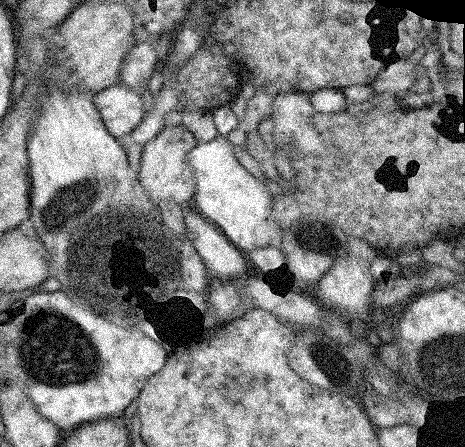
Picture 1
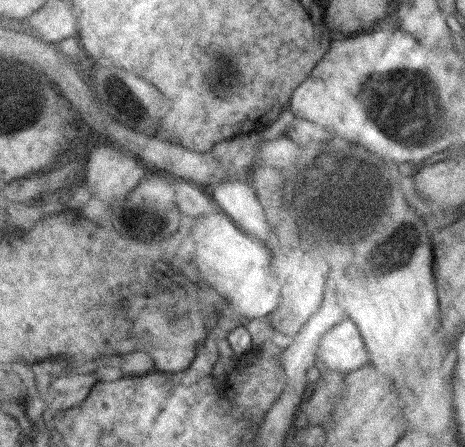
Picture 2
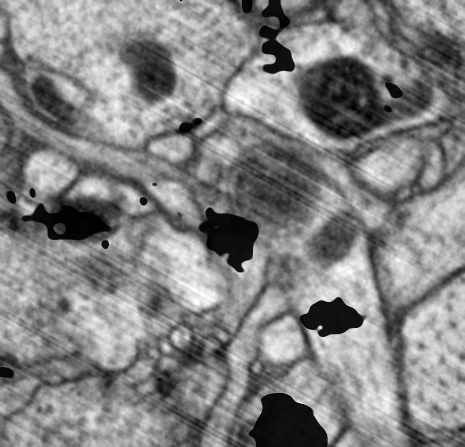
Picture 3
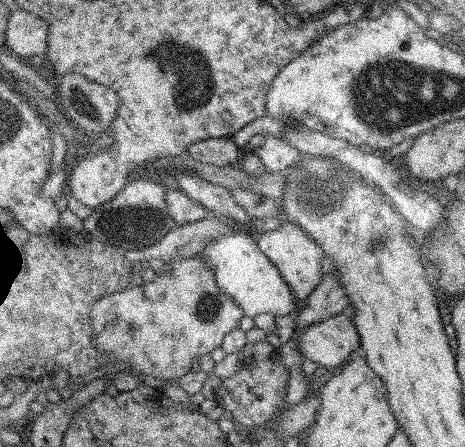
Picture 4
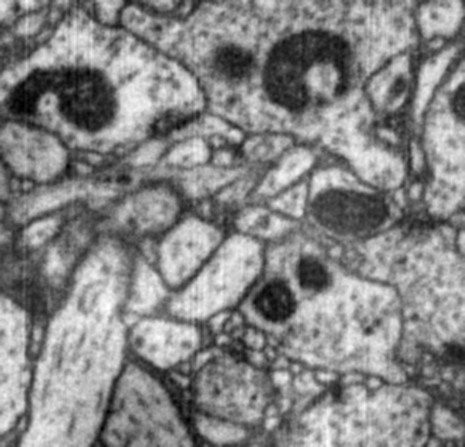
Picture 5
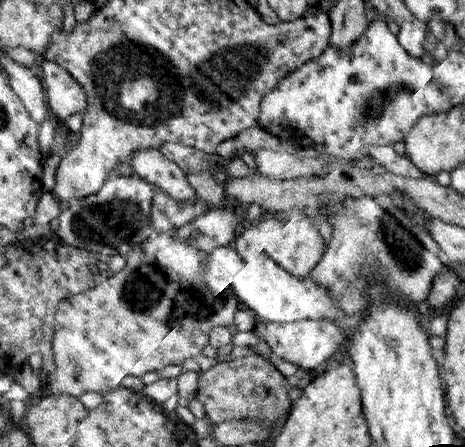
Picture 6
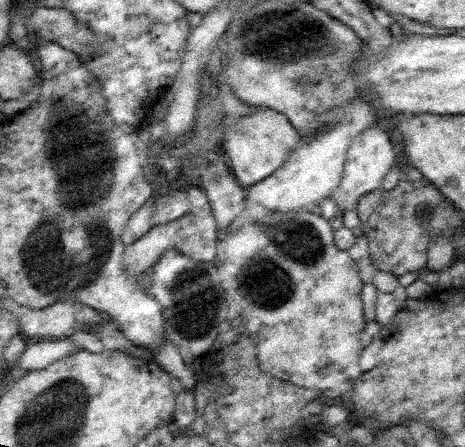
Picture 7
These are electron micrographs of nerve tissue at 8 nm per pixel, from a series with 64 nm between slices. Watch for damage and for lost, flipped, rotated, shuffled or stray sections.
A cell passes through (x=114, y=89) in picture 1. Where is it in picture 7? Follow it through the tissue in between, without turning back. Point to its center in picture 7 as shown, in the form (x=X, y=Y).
(x=370, y=157)

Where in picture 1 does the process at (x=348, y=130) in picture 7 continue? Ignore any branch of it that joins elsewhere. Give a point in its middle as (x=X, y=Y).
(x=241, y=204)

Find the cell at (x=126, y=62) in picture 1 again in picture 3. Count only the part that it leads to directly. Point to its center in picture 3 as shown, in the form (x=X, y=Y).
(x=256, y=409)

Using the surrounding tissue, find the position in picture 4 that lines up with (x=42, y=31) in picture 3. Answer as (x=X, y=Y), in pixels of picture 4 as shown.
(x=79, y=44)

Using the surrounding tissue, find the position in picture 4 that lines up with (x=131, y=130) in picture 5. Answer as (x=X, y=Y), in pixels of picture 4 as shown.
(x=345, y=127)

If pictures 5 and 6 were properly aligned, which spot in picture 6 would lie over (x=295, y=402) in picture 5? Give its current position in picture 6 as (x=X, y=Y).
(x=178, y=401)

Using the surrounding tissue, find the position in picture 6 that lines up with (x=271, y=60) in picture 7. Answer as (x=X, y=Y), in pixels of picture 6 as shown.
(x=377, y=227)

